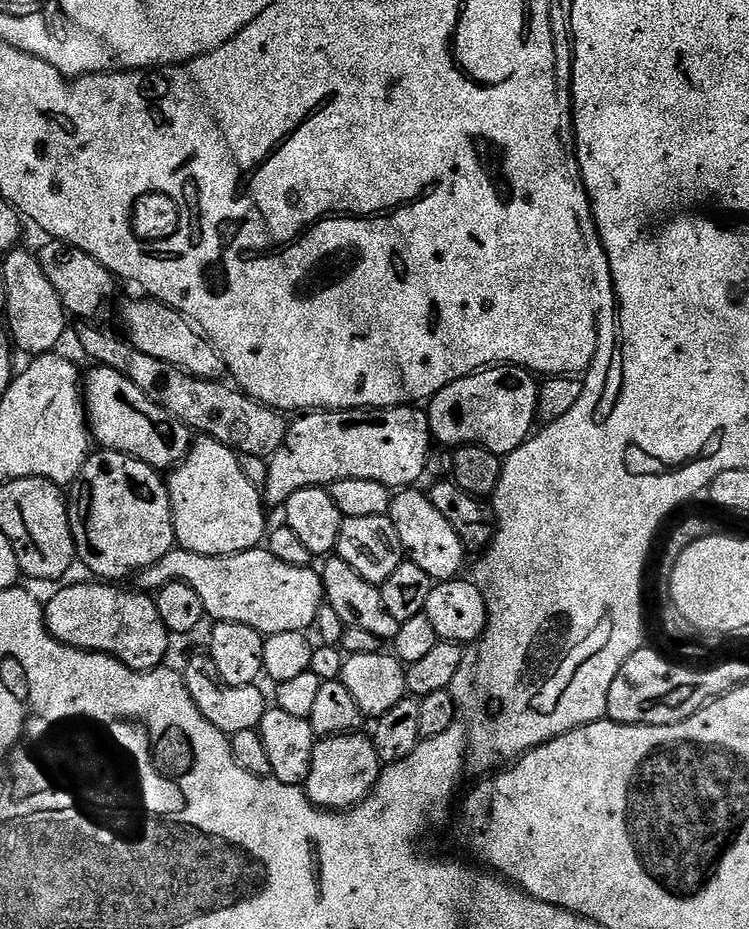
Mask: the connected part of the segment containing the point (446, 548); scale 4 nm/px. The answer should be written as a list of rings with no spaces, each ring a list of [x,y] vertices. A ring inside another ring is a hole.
[[[409,486],[397,491],[393,495],[388,517],[394,522],[394,530],[398,530],[398,538],[402,538],[402,546],[411,563],[422,566],[433,582],[455,580],[463,573],[460,571],[464,568],[466,557],[464,543],[458,538],[454,526],[450,526],[450,522],[446,522],[446,518],[431,504],[429,497],[416,490]]]

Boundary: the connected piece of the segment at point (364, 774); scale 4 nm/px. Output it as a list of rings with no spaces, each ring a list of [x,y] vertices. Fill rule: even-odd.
[[[359,731],[346,732],[342,736],[326,736],[317,739],[316,749],[312,755],[312,769],[306,781],[306,791],[313,804],[321,810],[347,810],[363,804],[376,783],[380,780],[382,765],[378,758],[378,750],[374,750],[371,739],[367,735],[360,736]]]

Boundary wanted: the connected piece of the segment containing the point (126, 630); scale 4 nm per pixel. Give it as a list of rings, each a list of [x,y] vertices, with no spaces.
[[[92,582],[96,584],[68,584],[65,583],[63,586],[65,588],[60,588],[57,590],[56,593],[53,594],[52,597],[49,598],[49,600],[46,600],[46,603],[44,604],[44,621],[46,622],[46,626],[48,627],[48,633],[55,638],[58,642],[62,642],[66,646],[70,646],[71,648],[81,648],[82,650],[86,650],[87,652],[105,652],[108,656],[113,656],[116,660],[121,660],[124,665],[128,668],[132,668],[135,672],[149,672],[152,668],[158,668],[161,667],[165,663],[164,655],[168,652],[168,639],[170,639],[170,633],[168,631],[168,627],[162,622],[162,618],[158,618],[158,606],[156,605],[155,599],[151,595],[145,594],[139,590],[131,590],[132,592],[127,592],[126,589],[120,588],[124,586],[117,586],[115,583],[112,582]]]

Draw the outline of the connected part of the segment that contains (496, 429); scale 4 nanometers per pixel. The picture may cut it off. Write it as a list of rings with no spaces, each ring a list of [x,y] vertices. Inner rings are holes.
[[[512,362],[450,382],[450,386],[438,390],[438,394],[427,401],[426,411],[433,441],[437,445],[449,444],[452,450],[476,445],[503,458],[518,450],[518,446],[529,438],[521,433],[521,390],[518,387],[518,368]]]

